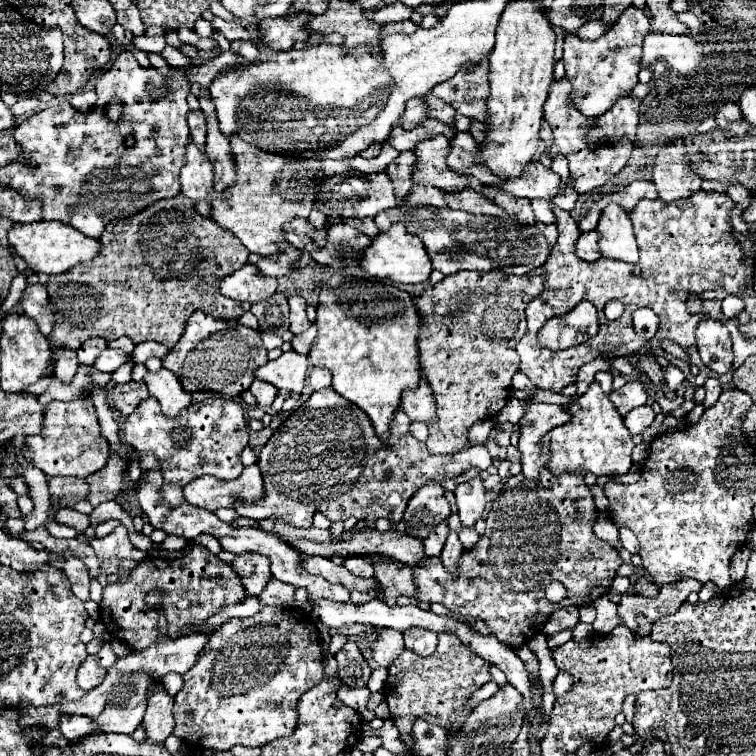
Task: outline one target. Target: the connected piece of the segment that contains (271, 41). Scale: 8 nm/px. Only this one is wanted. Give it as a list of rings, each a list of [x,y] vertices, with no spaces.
[[[288,16],[264,18],[258,26],[258,36],[272,48],[290,50],[294,42],[306,42],[310,38],[306,28],[310,18],[312,16],[292,16],[292,20],[288,20]]]

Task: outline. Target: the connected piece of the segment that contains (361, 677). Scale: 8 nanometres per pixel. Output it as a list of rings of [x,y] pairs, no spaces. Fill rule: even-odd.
[[[348,640],[344,644],[344,648],[334,654],[334,658],[338,660],[338,672],[340,672],[340,676],[342,676],[342,680],[348,686],[366,686],[368,684],[372,668],[368,666],[368,662],[362,656],[360,648],[356,646],[356,642]]]

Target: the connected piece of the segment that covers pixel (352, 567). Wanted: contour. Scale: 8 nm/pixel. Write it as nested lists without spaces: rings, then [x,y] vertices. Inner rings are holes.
[[[348,556],[344,566],[354,576],[362,576],[362,578],[372,578],[374,576],[374,568],[372,568],[372,562],[370,562],[370,556]]]

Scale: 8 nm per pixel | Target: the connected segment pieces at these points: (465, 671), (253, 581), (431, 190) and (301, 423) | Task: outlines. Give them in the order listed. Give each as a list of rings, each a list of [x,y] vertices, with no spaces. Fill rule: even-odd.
[[[440,634],[438,648],[432,656],[420,658],[405,648],[394,660],[384,688],[384,698],[388,702],[390,716],[398,726],[402,740],[408,744],[408,748],[412,748],[410,726],[416,718],[450,730],[460,728],[468,716],[466,700],[490,680],[490,664],[484,658],[472,654],[468,646],[464,646],[454,634]]]
[[[238,554],[230,566],[242,576],[244,588],[250,596],[260,596],[272,578],[270,560],[260,554]]]
[[[416,184],[406,200],[418,202],[418,204],[430,204],[430,206],[436,206],[436,208],[448,208],[444,196],[446,194],[440,192],[440,188],[436,188],[436,186],[418,186]]]
[[[332,388],[316,390],[282,422],[258,456],[266,498],[256,504],[236,502],[234,510],[238,516],[254,520],[280,518],[296,528],[310,528],[316,512],[322,512],[332,522],[344,522],[348,518],[376,522],[378,518],[388,518],[397,523],[403,518],[412,494],[426,480],[441,483],[456,478],[470,466],[478,470],[492,466],[492,456],[486,446],[464,448],[456,456],[434,456],[426,450],[424,442],[418,442],[408,432],[408,426],[408,416],[398,410],[390,438],[380,440],[360,408],[352,406]],[[368,494],[380,496],[368,502]]]

